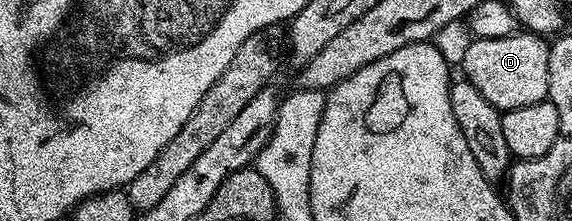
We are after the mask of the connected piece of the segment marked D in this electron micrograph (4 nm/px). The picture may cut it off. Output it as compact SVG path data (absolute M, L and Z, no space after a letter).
M519 33L495 39L474 39L464 53L460 71L484 93L499 111L520 109L520 105L543 102L552 91L550 43L538 33Z

